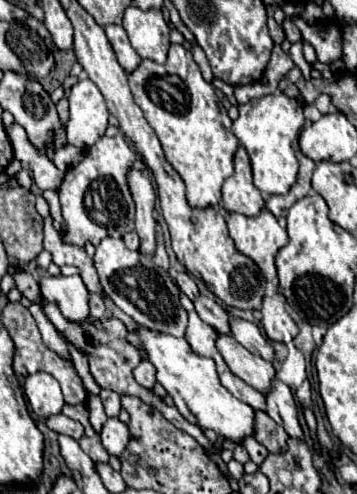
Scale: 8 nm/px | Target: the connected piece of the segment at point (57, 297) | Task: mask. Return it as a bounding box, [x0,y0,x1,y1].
[41,275,89,323]

